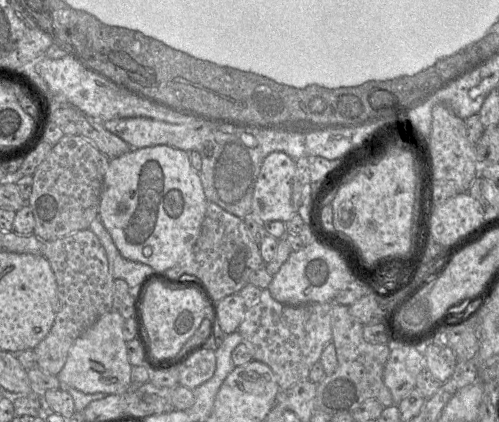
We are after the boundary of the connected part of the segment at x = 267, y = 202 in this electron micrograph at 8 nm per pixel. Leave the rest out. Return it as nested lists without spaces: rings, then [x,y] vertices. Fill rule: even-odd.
[[[271,152],[263,161],[254,184],[251,213],[261,222],[287,222],[294,215],[292,203],[296,162],[284,152]]]

